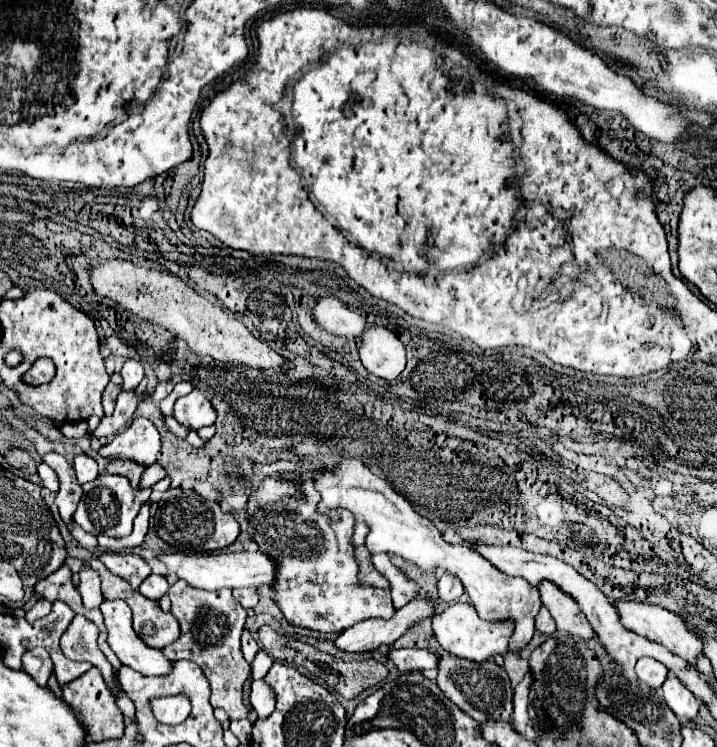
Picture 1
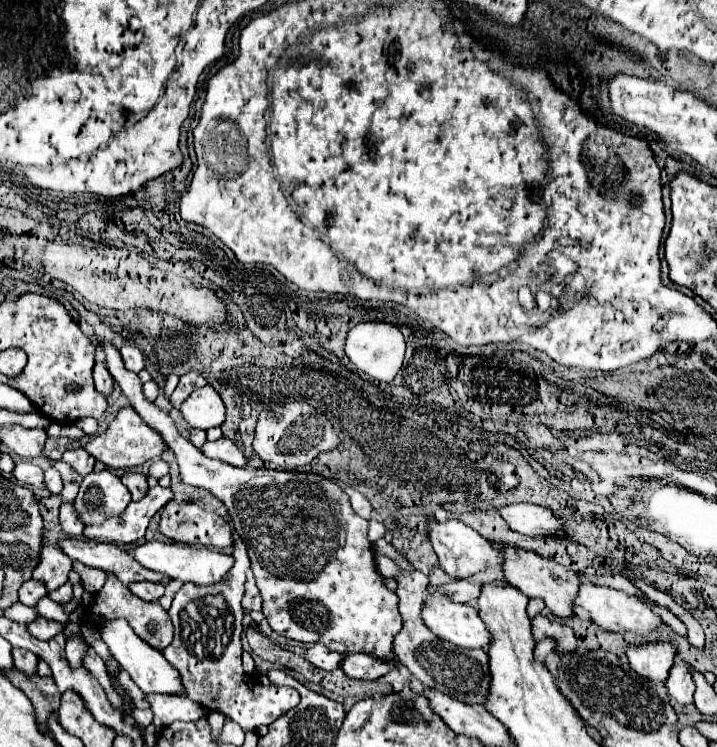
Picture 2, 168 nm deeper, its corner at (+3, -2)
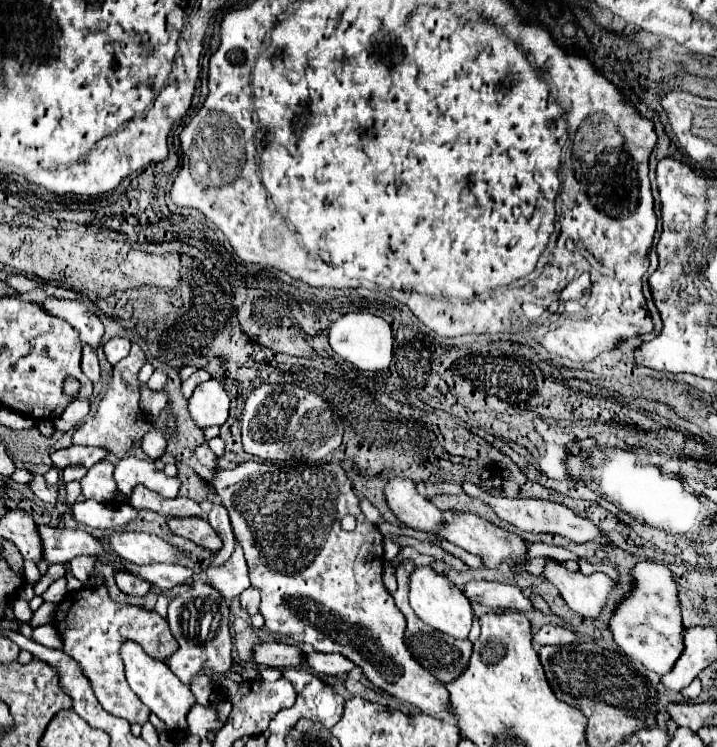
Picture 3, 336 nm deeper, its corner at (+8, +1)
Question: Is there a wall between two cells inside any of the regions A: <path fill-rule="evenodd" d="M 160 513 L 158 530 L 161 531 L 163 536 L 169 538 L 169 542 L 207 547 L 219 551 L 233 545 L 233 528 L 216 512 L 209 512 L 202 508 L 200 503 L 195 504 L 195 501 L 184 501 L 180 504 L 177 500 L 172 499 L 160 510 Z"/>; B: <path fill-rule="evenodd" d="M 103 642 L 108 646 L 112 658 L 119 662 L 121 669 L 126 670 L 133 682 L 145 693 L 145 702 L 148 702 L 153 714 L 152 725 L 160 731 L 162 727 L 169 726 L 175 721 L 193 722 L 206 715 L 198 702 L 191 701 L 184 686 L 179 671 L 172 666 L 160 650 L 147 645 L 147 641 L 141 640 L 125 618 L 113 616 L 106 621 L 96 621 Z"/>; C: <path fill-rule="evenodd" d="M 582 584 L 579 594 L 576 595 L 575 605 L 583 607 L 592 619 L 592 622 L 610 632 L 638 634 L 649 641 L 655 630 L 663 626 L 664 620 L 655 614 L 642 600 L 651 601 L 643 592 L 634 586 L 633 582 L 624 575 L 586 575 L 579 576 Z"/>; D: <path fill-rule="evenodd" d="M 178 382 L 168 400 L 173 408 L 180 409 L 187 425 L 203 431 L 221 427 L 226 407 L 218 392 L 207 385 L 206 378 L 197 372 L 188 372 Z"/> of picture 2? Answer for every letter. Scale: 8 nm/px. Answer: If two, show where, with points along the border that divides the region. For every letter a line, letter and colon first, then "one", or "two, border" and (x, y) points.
A: one
B: two, border (182, 692), (163, 693), (145, 693)
C: two, border (582, 583), (588, 580), (592, 583), (621, 589), (641, 600)
D: two, border (206, 385), (195, 389), (180, 404), (180, 408)

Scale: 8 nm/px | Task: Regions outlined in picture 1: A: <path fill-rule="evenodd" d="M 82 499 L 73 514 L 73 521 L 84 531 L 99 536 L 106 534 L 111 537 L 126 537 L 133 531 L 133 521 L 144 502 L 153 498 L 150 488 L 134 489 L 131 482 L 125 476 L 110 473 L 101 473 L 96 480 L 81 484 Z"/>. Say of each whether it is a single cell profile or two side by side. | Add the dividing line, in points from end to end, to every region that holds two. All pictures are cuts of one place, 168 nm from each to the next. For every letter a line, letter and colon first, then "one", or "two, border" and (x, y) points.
A: one

